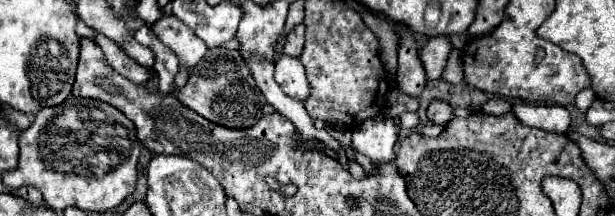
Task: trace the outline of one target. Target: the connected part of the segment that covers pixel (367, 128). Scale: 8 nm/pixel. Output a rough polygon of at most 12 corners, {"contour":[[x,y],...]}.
{"contour":[[388,113],[360,123],[352,147],[372,163],[394,161],[398,131]]}

